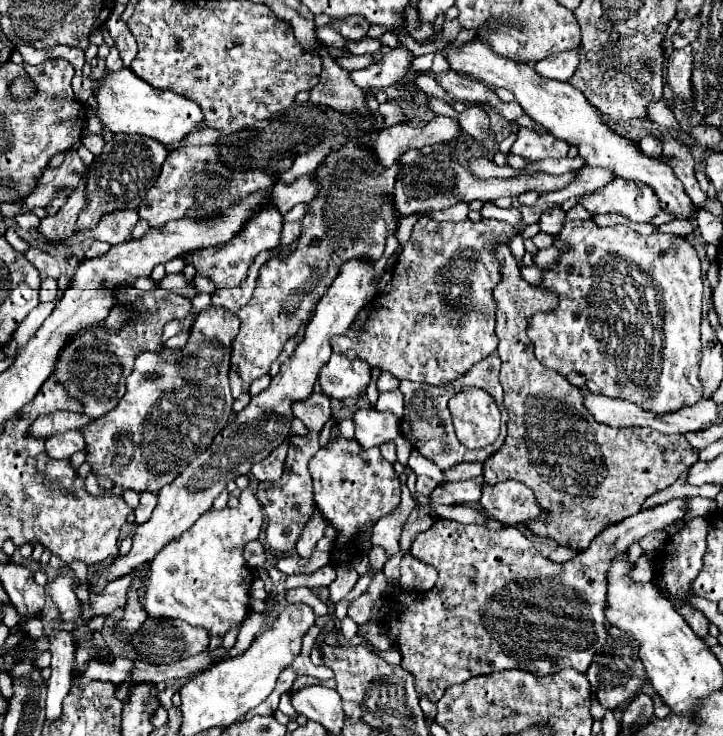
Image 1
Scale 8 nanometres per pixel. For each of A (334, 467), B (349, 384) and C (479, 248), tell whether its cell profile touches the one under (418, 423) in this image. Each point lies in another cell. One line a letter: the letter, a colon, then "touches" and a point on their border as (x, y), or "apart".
A: apart
B: apart
C: touches (421, 382)

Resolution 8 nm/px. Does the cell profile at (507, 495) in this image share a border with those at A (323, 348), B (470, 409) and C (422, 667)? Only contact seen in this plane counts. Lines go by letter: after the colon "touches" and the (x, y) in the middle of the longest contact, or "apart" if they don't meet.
A: apart
B: apart
C: touches (515, 525)

